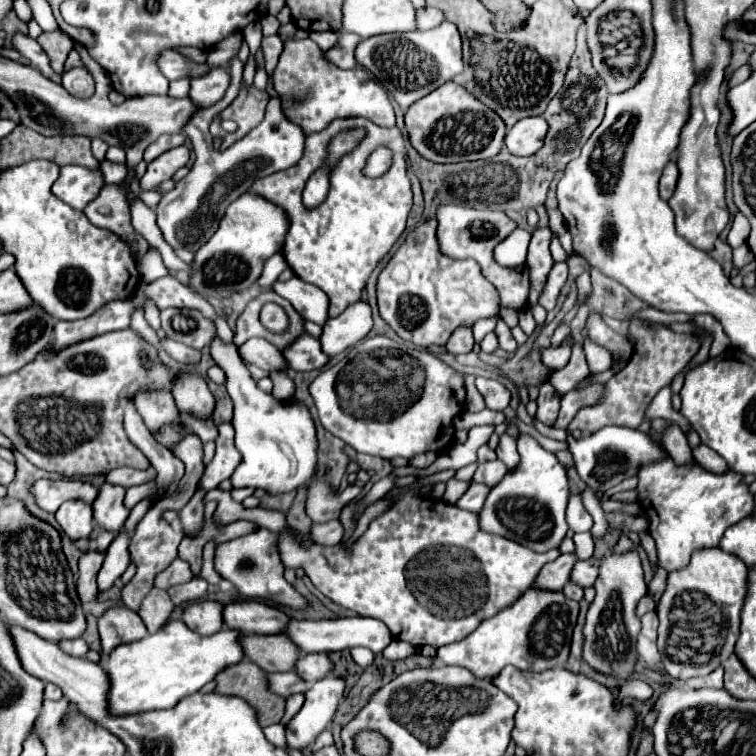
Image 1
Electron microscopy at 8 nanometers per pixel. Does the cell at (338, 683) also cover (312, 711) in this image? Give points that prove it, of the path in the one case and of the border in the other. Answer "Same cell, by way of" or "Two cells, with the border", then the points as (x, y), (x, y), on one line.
Same cell, by way of (324, 694), (318, 709)

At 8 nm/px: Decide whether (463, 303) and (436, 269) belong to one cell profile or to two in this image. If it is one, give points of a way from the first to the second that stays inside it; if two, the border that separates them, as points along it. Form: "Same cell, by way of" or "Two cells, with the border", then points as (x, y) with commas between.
Same cell, by way of (442, 290)

